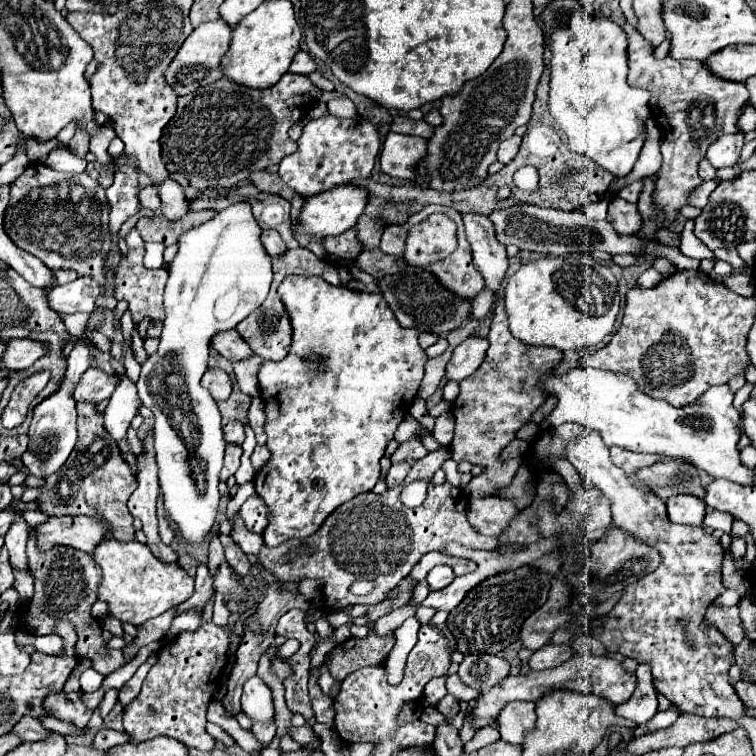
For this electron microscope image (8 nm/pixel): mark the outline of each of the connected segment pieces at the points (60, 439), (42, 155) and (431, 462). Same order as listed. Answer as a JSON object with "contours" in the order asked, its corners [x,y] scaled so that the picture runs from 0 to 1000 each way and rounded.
{"contours":[[[[108,448],[90,470],[87,499],[85,499],[85,507],[77,515],[77,520],[71,520],[71,525],[56,530],[45,541],[45,552],[42,552],[40,573],[37,573],[40,586],[37,586],[34,599],[26,604],[29,612],[34,615],[37,626],[58,634],[58,631],[74,626],[85,615],[90,602],[95,599],[95,594],[101,589],[101,530],[93,525],[93,515],[98,515],[98,504],[103,504],[103,499],[114,491],[114,485],[116,485],[116,451]]],[[[74,183],[58,189],[50,189],[45,184],[34,187],[34,200],[41,213],[58,214],[62,205],[74,194],[83,193],[91,197],[91,190],[78,188]]],[[[582,591],[582,594],[571,597],[571,599],[566,599],[563,604],[548,610],[545,618],[542,618],[542,626],[537,631],[540,634],[537,639],[550,636],[550,634],[566,634],[566,636],[571,636],[571,628],[585,618],[585,612],[590,607],[595,607],[595,594],[593,591]]]]}

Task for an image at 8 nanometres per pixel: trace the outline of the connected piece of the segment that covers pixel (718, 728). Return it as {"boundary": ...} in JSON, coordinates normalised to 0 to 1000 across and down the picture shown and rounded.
{"boundary":[[[902,943],[892,959],[884,964],[865,967],[860,972],[836,978],[831,983],[831,993],[841,999],[852,999],[865,991],[886,988],[886,985],[913,985],[923,980],[939,980],[955,970],[976,964],[971,951],[934,951],[913,943]]]}

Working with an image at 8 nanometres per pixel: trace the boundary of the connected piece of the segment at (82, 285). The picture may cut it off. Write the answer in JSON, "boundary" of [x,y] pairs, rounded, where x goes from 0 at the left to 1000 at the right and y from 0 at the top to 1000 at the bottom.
{"boundary":[[[103,366],[90,377],[77,377],[63,385],[63,406],[79,417],[85,414],[122,414],[132,380],[122,366]]]}

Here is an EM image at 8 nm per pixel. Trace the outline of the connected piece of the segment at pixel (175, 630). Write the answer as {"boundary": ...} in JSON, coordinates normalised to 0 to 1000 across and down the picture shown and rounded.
{"boundary":[[[251,806],[246,811],[238,811],[230,821],[228,821],[228,829],[222,835],[222,845],[230,845],[233,840],[243,837],[243,835],[257,835],[265,829],[265,819],[259,813],[259,806]]]}

